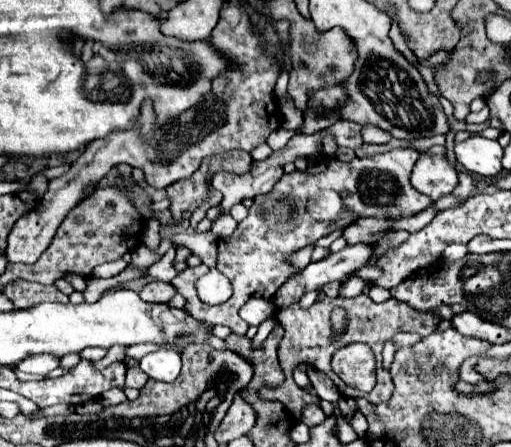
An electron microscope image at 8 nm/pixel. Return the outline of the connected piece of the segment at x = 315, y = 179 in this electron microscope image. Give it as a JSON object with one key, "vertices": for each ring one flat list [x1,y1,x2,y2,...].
{"vertices":[[396,148,384,154,370,158,354,158,342,162,330,158,326,170,320,174,292,172,284,174,276,186,262,196,254,198,254,204,248,210,248,216,238,224,232,236,218,240,218,262,216,268,230,278,234,294,228,302,220,306,206,306,198,300,194,282,206,274,208,266,196,266,180,272,172,284,186,298,184,310,208,324,222,324,232,330,232,334,244,336,248,324,240,324,238,310,248,298,274,298,278,288,292,276,300,272,288,262,288,256,308,244,318,242,322,236,330,234,336,228,350,226,360,216,400,220,414,216,432,204,430,198,424,198,418,190,410,186,410,172,418,160,418,152,410,148]]}

